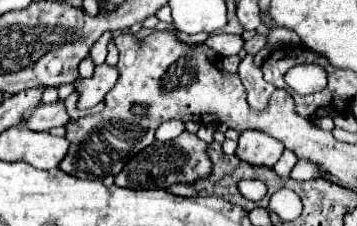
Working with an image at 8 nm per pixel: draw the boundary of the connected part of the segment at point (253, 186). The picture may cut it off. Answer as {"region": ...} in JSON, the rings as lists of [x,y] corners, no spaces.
{"region":[[[240,180],[238,182],[238,190],[250,202],[260,202],[268,192],[266,184],[260,182],[260,180]]]}

